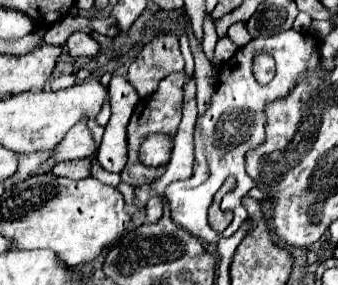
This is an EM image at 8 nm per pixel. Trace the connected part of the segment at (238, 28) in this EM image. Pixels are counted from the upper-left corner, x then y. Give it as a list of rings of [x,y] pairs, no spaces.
[[[236,22],[228,28],[228,38],[232,38],[232,42],[236,42],[238,46],[248,44],[250,42],[250,34],[246,32],[246,24],[244,22]]]

